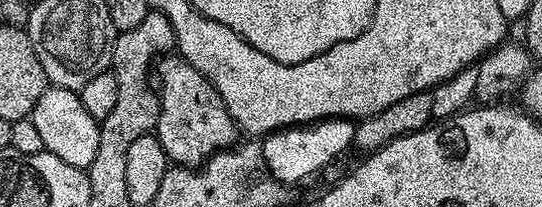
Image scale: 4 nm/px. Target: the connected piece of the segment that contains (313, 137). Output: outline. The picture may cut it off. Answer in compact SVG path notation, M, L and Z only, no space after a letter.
M325 118L311 125L274 130L261 142L267 168L279 182L294 185L330 164L346 149L349 150L353 146L355 129L355 122L349 118Z

